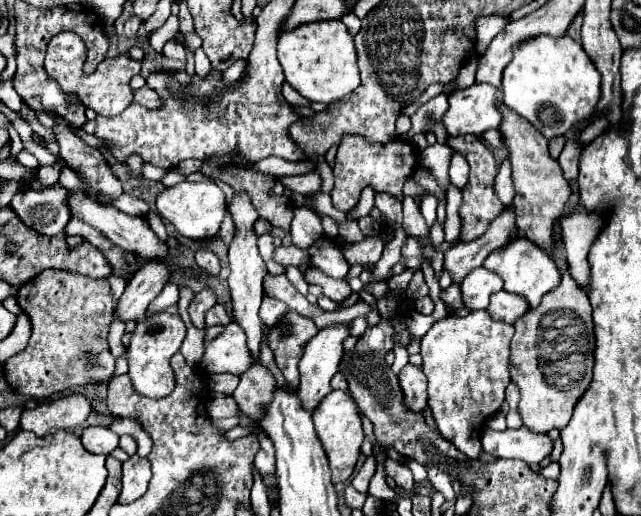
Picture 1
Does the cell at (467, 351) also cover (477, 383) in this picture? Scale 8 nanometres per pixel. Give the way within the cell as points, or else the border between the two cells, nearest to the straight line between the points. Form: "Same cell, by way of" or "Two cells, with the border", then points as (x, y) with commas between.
Same cell, by way of (465, 367)

